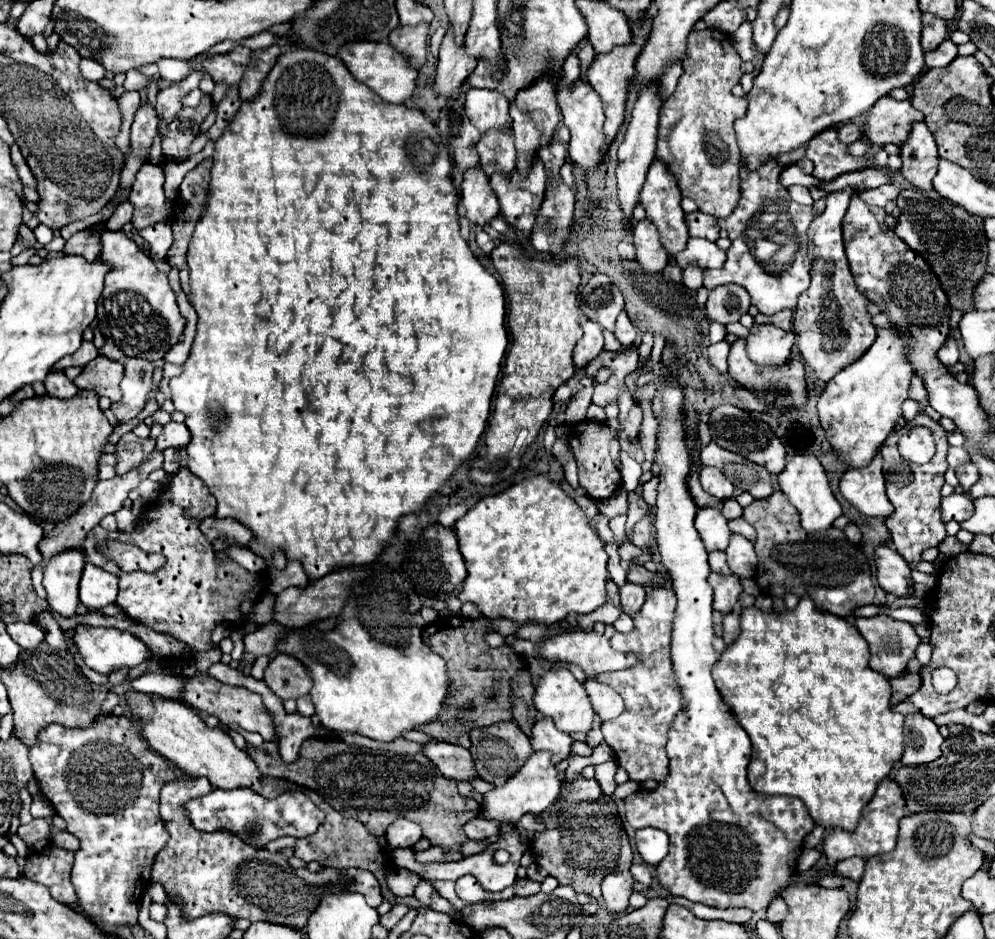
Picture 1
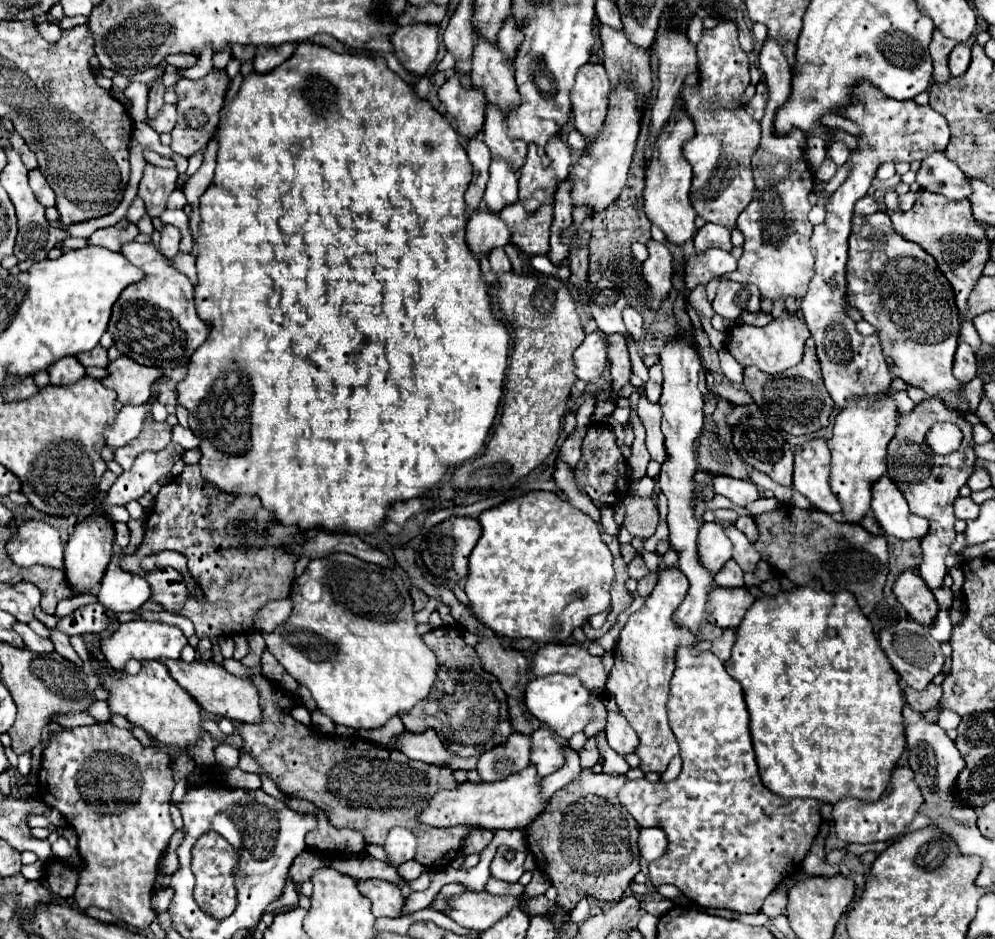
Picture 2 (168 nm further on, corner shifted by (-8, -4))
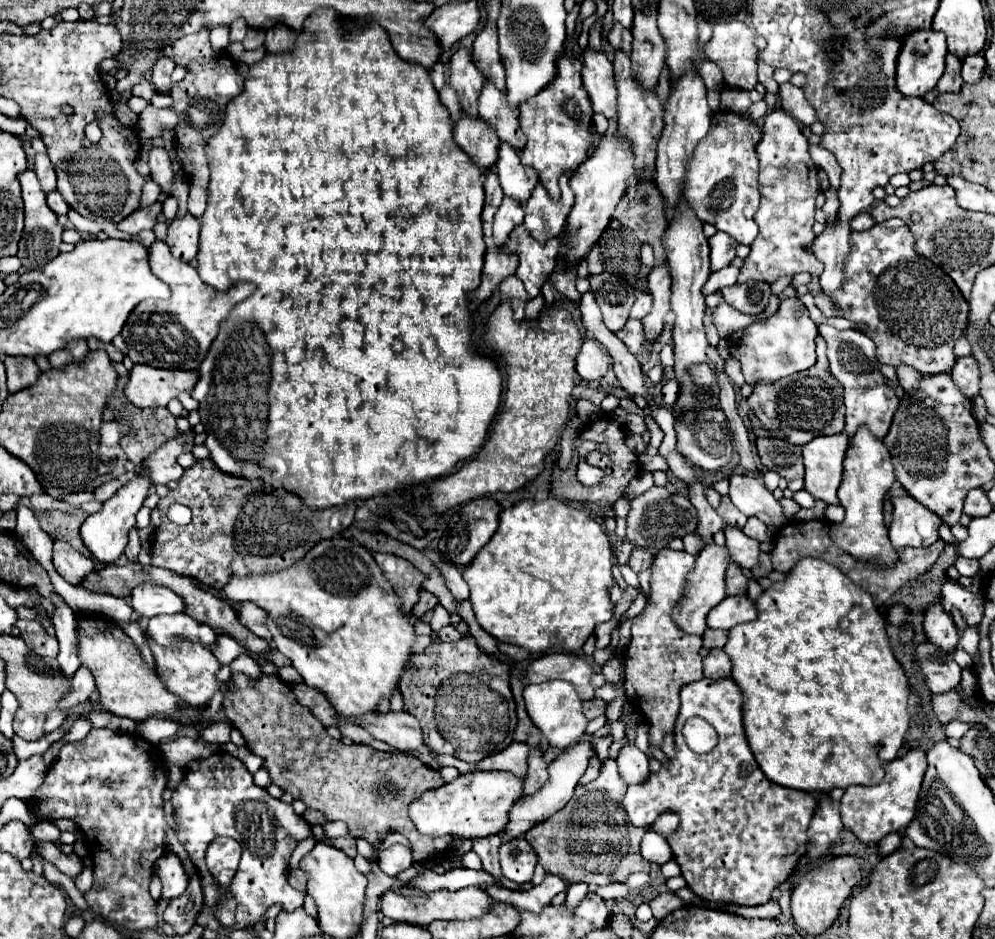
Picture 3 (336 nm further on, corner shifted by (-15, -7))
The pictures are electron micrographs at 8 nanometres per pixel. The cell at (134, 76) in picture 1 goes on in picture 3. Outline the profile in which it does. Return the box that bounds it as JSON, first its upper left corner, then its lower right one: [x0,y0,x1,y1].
[131,79,155,101]

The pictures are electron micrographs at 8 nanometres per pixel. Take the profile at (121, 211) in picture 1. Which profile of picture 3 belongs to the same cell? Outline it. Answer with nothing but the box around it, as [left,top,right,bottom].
[141,179,161,207]

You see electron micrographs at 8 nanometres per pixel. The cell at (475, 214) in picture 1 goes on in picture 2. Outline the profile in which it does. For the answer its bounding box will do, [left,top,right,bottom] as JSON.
[466,206,510,254]

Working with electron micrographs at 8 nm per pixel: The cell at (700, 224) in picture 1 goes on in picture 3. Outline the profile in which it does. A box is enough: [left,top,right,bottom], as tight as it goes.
[709,233,737,271]

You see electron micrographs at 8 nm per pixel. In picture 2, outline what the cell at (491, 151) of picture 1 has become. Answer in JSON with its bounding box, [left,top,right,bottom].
[484,156,520,212]

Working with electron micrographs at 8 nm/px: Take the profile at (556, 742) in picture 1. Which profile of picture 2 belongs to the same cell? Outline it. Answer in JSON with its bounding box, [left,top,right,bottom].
[532,728,566,778]

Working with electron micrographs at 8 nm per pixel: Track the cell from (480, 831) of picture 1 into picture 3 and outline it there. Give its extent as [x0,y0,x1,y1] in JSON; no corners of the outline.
[473,835,501,879]

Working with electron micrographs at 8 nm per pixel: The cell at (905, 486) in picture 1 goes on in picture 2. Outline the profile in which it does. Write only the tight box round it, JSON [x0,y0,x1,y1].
[886,398,976,588]

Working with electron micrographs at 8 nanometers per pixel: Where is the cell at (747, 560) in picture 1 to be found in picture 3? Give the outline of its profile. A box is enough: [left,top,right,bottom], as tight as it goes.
[725,527,759,567]

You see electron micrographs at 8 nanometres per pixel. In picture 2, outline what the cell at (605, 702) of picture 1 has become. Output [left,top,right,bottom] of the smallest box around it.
[604,710,638,756]

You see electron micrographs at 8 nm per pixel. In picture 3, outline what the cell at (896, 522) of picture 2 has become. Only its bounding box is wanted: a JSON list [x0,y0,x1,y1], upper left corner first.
[889,497,939,549]

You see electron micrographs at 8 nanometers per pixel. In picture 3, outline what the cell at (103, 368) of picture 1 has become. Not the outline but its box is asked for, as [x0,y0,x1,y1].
[125,365,197,407]

